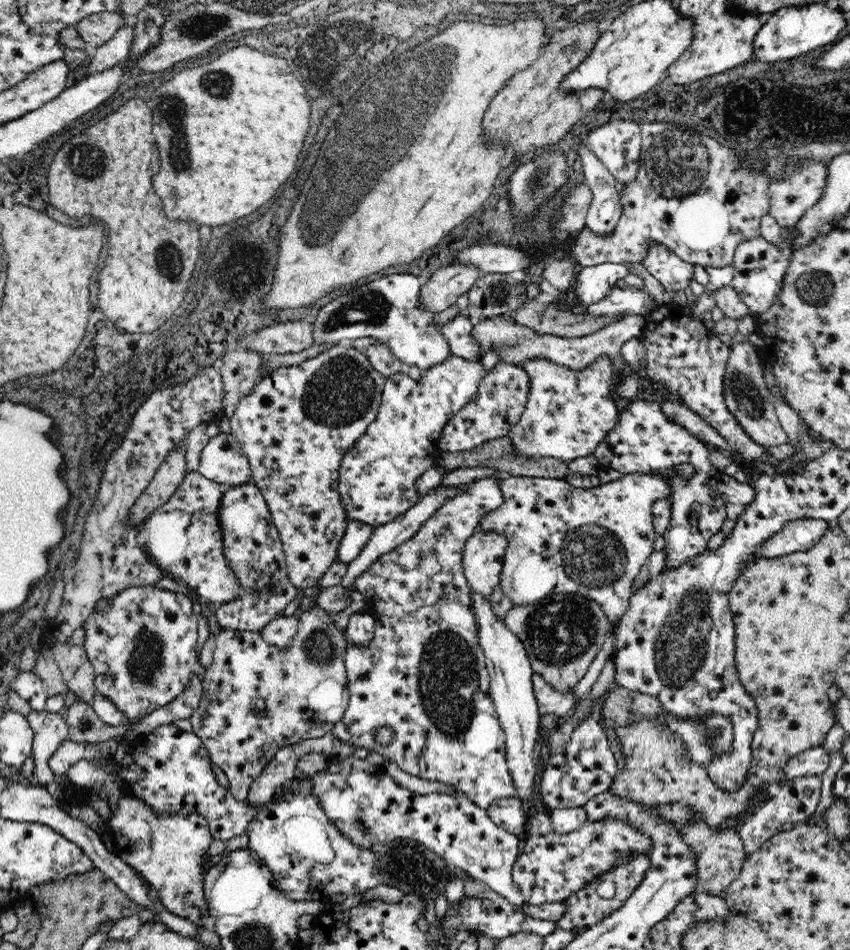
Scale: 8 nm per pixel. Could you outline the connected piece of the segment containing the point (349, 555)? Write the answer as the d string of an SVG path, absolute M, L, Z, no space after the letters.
M349 520L346 530L342 534L342 538L340 538L335 560L338 563L344 563L346 566L355 561L361 553L363 546L371 537L372 531L372 525L356 520Z

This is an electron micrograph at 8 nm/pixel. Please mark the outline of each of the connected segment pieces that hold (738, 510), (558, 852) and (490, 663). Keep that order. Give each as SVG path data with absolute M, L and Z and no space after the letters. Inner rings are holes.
M721 474L717 484L718 493L726 503L727 516L735 520L742 514L742 510L754 500L754 488L748 483L737 482L734 477Z
M587 822L574 832L566 835L556 833L546 836L525 836L522 850L512 867L513 882L522 893L524 901L532 906L546 902L566 901L568 896L580 891L594 878L615 866L619 859L631 853L651 853L652 840L632 829L624 822Z
M470 590L470 603L479 627L478 640L486 658L491 697L499 723L505 732L507 765L517 788L517 796L522 801L528 801L534 788L536 764L533 756L536 754L535 744L541 731L540 713L532 688L531 678L534 672L522 641L508 630L503 619L493 613L487 597Z

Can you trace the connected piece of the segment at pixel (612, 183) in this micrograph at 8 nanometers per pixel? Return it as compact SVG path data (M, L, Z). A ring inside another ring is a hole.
M580 148L580 156L582 156L582 164L584 170L584 182L589 189L589 200L591 204L586 209L585 224L596 235L612 234L614 228L618 224L618 220L622 216L622 206L620 205L620 192L616 189L617 180L612 173L604 166L604 163L594 156L588 148Z

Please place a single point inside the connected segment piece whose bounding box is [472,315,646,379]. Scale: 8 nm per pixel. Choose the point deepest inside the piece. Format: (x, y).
(516, 343)

